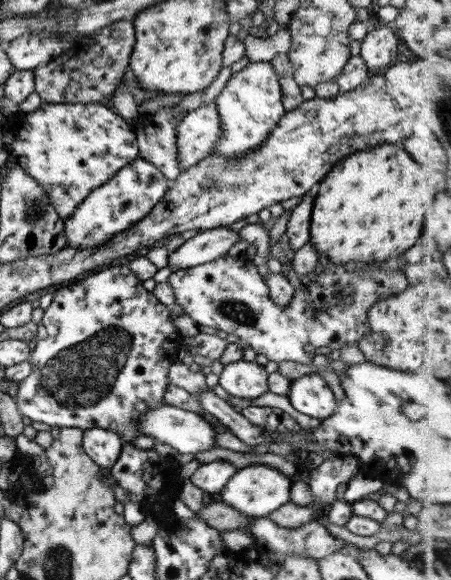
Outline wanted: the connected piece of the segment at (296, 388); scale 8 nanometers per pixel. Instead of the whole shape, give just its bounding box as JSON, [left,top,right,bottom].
[288,373,338,421]

